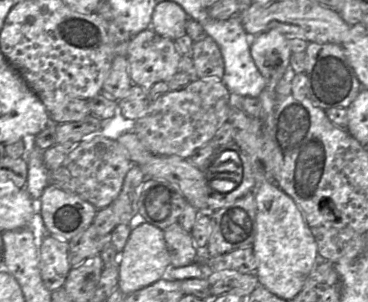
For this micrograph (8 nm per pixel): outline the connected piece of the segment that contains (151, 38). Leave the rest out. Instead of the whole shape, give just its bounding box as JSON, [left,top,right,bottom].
[127,28,181,90]

